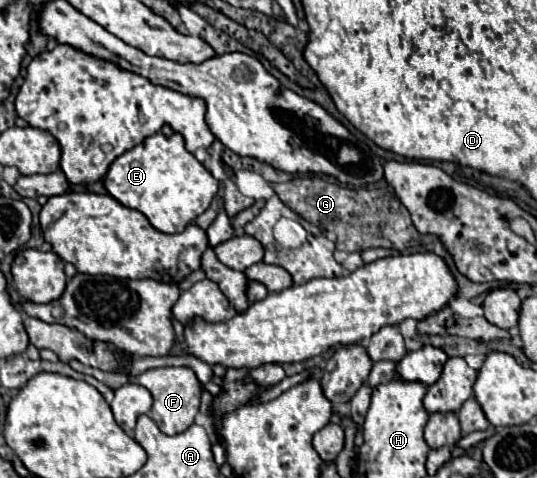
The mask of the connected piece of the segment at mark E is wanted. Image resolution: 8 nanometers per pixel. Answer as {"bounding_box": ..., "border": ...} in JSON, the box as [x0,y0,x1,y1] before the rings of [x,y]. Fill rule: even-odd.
{"bounding_box":[103,132,219,234],"border":[[[177,132],[171,136],[153,134],[139,146],[121,154],[109,166],[103,184],[115,200],[143,212],[157,230],[167,234],[181,232],[187,224],[191,224],[211,206],[211,200],[219,192],[219,182],[185,148],[183,136]]]}

